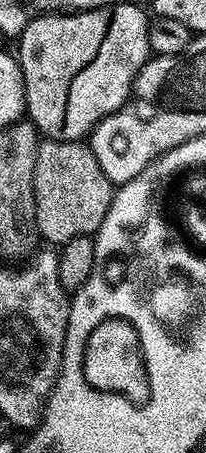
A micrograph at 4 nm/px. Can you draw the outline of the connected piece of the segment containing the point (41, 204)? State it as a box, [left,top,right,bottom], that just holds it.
[33,141,115,245]

